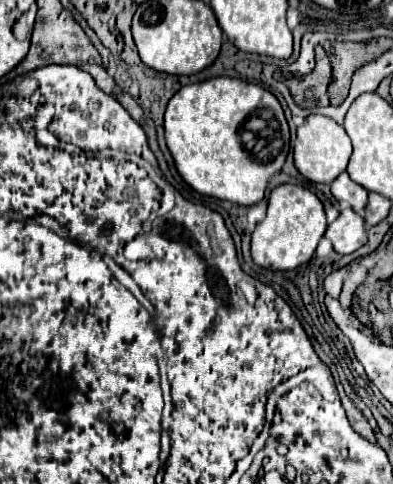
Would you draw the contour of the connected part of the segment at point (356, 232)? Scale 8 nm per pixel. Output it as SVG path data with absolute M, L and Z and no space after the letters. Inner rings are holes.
M346 207L344 211L340 211L338 219L328 225L326 237L332 241L336 253L340 255L354 253L368 241L366 221L358 213L354 213L354 209Z

